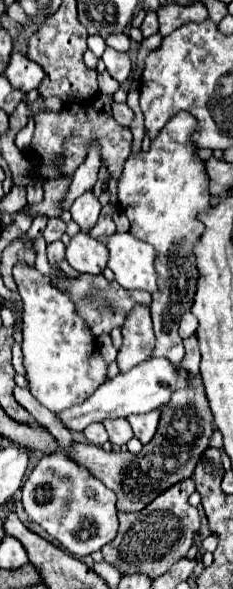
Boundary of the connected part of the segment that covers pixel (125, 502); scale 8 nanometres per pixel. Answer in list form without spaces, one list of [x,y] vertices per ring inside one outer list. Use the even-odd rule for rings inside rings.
[[[181,386],[175,390],[167,406],[161,408],[161,420],[157,426],[157,434],[147,446],[143,446],[139,454],[113,452],[113,450],[107,452],[99,446],[75,442],[71,456],[79,464],[87,466],[93,474],[97,474],[97,478],[105,482],[117,494],[119,512],[139,512],[173,484],[179,484],[193,476],[193,470],[199,458],[209,448],[213,430],[215,430],[213,414],[211,414],[203,388]]]

